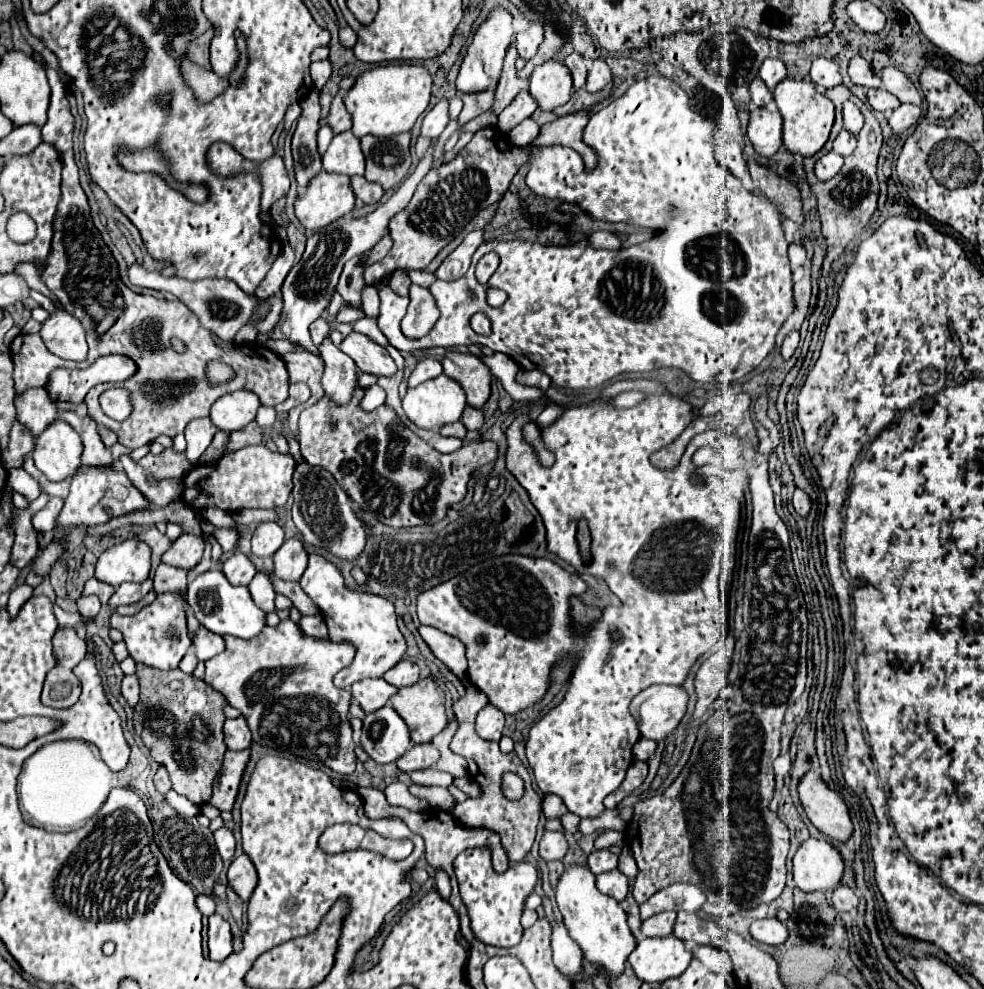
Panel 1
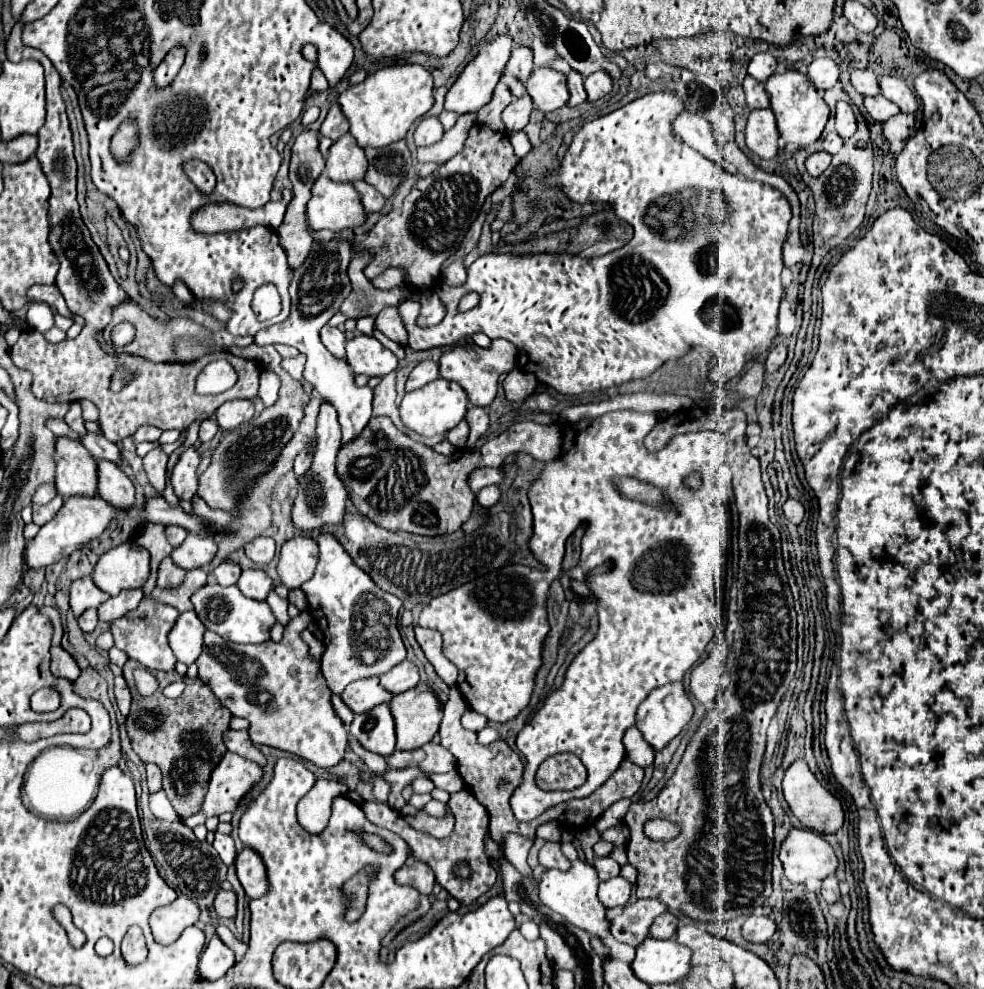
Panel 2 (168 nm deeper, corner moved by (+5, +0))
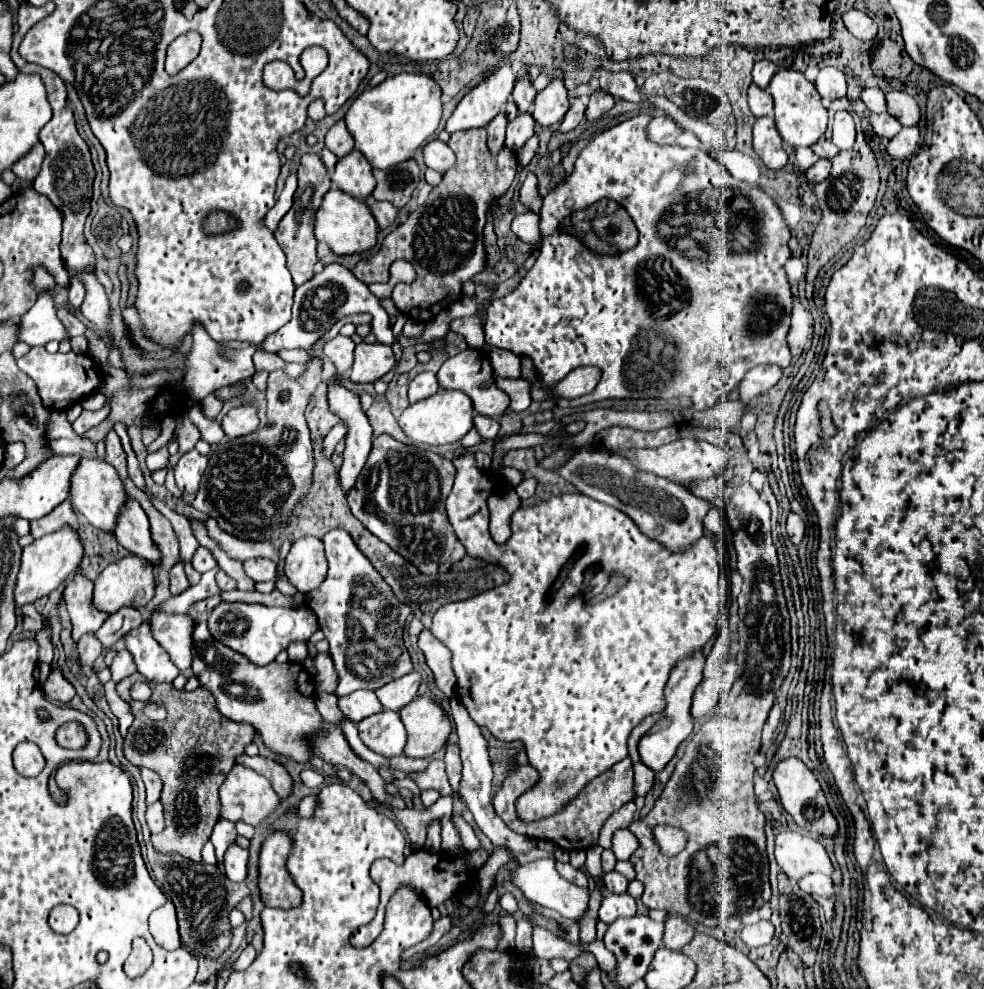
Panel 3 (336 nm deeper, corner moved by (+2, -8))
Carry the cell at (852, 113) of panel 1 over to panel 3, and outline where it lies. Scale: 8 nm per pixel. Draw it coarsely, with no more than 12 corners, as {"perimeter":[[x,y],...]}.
{"perimeter":[[848,111],[834,117],[832,141],[840,149],[852,147],[856,139],[854,119]]}

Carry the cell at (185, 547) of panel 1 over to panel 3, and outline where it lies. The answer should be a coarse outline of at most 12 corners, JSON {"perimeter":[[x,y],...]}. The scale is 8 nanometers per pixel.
{"perimeter":[[198,547],[192,565],[198,573],[216,567],[212,551]]}

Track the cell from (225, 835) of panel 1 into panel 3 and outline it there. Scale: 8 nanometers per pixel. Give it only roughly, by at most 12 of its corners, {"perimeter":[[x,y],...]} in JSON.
{"perimeter":[[236,843],[224,853],[230,881],[244,881],[248,849]]}

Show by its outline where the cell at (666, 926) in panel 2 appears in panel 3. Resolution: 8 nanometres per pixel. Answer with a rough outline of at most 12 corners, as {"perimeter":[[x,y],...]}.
{"perimeter":[[670,915],[662,935],[666,949],[682,949],[694,937],[694,925]]}

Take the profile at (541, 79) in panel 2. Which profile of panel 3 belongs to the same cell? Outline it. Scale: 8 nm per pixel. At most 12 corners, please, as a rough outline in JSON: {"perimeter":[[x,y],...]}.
{"perimeter":[[554,79],[536,95],[532,117],[544,127],[562,121],[570,101]]}

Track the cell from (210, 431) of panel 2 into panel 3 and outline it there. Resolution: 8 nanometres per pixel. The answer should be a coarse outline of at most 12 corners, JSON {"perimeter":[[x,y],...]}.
{"perimeter":[[198,403],[188,409],[190,421],[210,445],[224,437],[220,423],[206,419]]}

